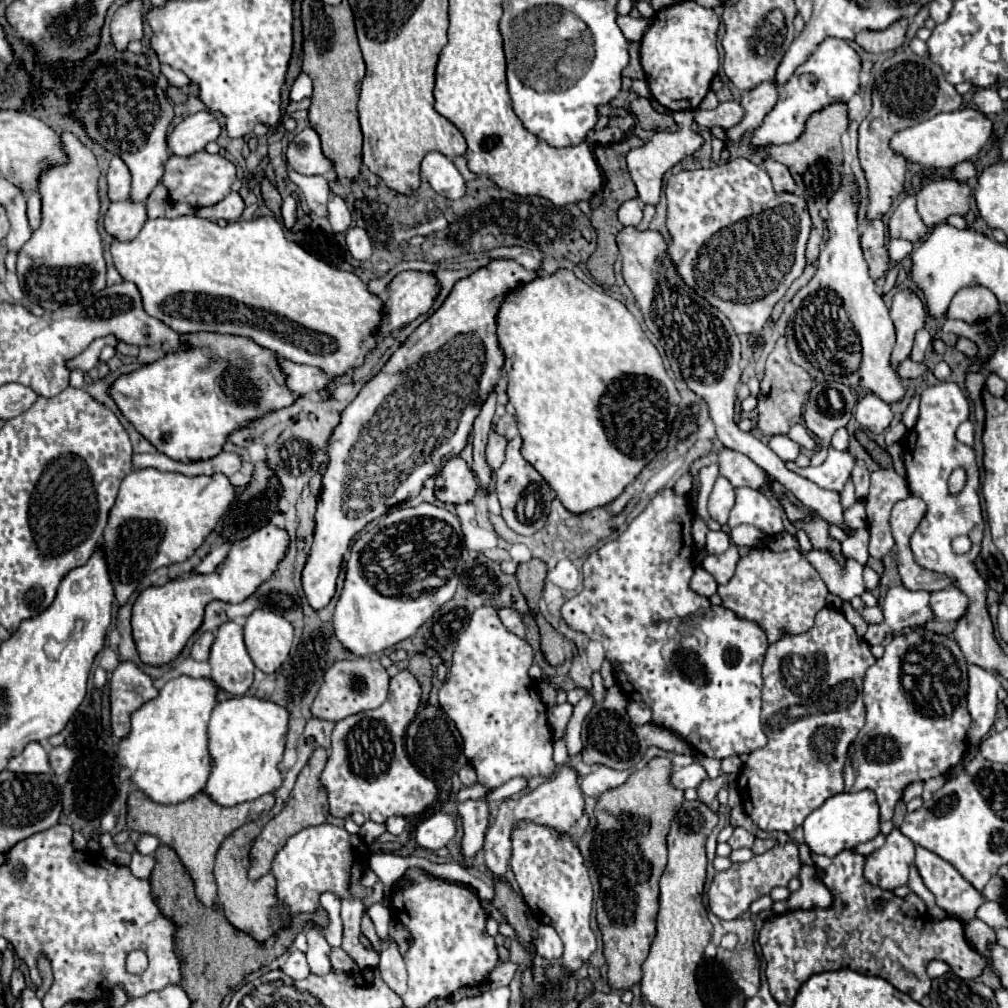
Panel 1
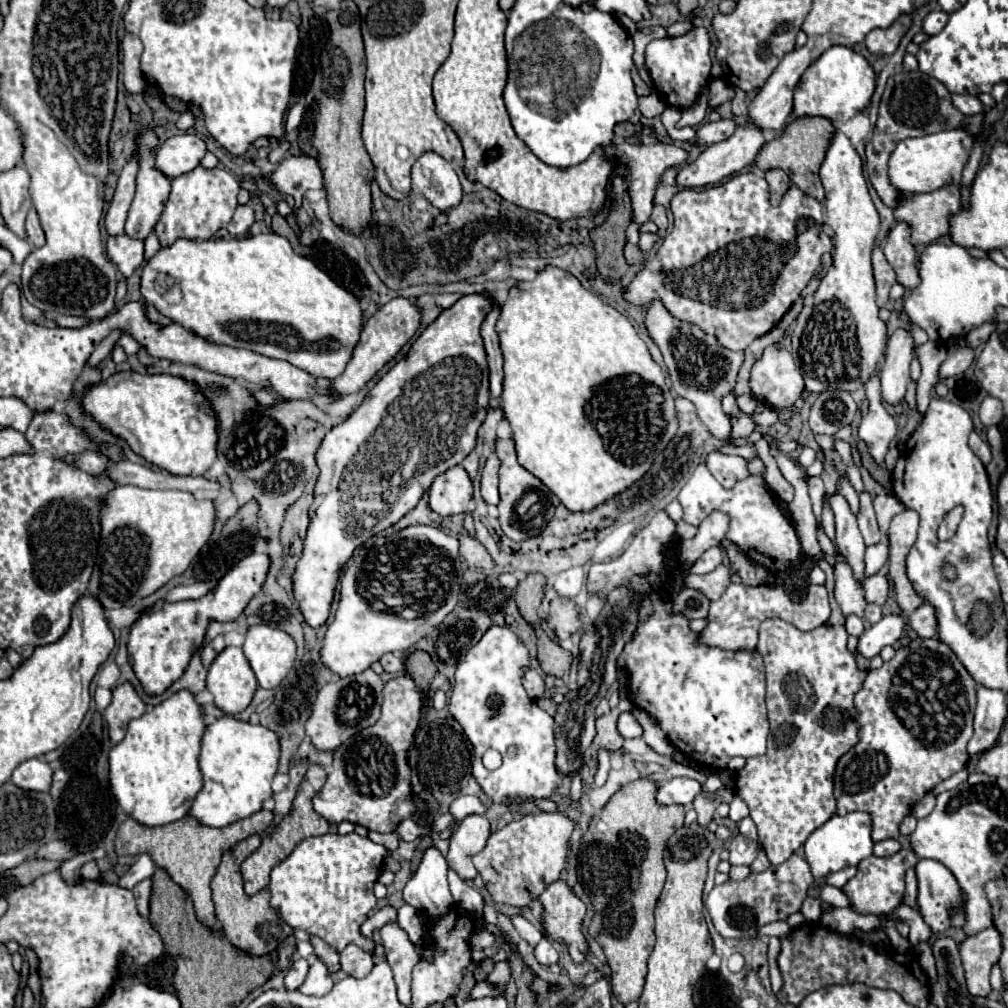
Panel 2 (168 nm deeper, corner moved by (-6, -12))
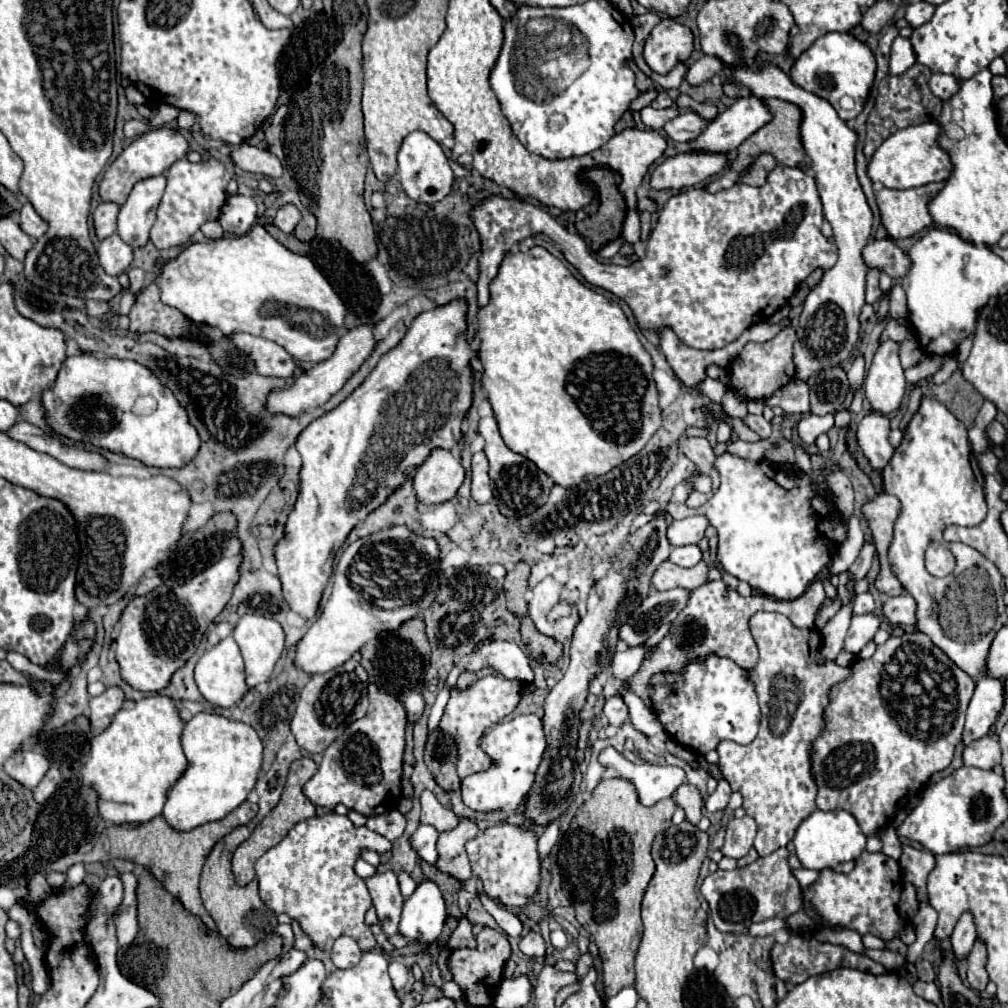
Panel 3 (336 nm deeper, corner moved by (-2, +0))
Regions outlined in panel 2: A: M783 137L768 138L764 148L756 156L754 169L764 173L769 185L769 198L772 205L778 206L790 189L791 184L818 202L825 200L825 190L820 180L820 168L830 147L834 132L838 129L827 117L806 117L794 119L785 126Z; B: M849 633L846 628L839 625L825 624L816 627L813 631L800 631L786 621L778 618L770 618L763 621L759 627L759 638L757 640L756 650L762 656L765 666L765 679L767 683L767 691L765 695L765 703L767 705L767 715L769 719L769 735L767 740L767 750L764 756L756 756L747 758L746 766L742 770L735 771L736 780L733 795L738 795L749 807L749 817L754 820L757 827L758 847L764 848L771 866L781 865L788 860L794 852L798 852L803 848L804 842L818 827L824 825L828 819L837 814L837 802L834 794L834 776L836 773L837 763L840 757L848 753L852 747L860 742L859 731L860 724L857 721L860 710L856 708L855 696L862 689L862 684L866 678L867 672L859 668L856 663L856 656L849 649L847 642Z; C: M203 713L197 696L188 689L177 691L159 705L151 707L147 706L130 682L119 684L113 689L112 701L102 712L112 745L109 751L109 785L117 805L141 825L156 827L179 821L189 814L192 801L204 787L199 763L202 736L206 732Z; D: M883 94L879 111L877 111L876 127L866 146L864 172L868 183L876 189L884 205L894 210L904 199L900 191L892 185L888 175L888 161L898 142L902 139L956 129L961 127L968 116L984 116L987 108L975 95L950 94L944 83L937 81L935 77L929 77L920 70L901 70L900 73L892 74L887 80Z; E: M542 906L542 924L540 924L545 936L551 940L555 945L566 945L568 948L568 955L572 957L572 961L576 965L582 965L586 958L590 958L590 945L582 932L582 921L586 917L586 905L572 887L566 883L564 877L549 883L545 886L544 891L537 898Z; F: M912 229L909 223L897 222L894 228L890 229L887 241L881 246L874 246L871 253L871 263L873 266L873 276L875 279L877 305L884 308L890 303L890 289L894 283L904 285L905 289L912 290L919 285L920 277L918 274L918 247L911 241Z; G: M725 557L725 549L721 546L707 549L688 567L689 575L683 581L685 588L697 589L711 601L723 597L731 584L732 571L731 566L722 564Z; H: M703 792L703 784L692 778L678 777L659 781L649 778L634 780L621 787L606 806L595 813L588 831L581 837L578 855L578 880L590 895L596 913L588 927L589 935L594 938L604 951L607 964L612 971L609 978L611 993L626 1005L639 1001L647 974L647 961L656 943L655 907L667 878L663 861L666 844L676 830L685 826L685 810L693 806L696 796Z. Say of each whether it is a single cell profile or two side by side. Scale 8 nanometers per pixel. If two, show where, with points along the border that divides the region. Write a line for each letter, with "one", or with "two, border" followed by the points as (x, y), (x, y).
A: two, border (763, 172), (769, 168), (780, 168), (789, 177), (791, 183)
B: one
C: two, border (148, 707), (140, 716), (134, 718), (127, 725), (125, 735), (121, 741), (112, 746)
D: two, border (952, 94), (951, 100), (953, 104), (965, 117)
E: one
F: two, border (882, 247), (883, 254), (893, 268), (897, 281)
G: two, border (721, 564), (718, 564), (709, 572), (689, 574)
H: two, border (658, 783), (655, 798), (661, 804), (677, 803), (681, 804), (685, 809)

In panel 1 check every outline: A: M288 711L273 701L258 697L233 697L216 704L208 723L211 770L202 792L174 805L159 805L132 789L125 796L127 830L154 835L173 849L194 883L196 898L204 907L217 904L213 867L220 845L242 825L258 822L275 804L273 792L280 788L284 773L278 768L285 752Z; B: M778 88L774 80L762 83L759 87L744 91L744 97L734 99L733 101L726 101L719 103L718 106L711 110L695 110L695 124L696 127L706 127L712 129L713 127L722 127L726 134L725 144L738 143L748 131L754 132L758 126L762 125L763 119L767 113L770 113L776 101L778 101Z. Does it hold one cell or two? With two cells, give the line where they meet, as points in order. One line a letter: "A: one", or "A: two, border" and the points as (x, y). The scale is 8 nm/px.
A: two, border (202, 792), (222, 806), (232, 806), (247, 800), (254, 800), (267, 792), (272, 793)
B: two, border (738, 99), (737, 101), (742, 107), (743, 114), (737, 123), (724, 129)

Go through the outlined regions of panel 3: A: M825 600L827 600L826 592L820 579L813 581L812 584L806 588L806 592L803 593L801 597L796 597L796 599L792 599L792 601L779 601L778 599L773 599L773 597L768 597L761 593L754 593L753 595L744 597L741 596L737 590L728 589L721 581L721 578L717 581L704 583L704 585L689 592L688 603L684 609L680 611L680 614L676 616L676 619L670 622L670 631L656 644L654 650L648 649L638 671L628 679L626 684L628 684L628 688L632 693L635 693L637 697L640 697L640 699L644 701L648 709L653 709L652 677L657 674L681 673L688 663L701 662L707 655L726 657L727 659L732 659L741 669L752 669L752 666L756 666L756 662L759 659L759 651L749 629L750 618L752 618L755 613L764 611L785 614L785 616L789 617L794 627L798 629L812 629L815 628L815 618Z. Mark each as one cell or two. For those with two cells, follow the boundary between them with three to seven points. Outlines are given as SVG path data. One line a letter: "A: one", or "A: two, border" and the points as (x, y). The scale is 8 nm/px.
A: one

